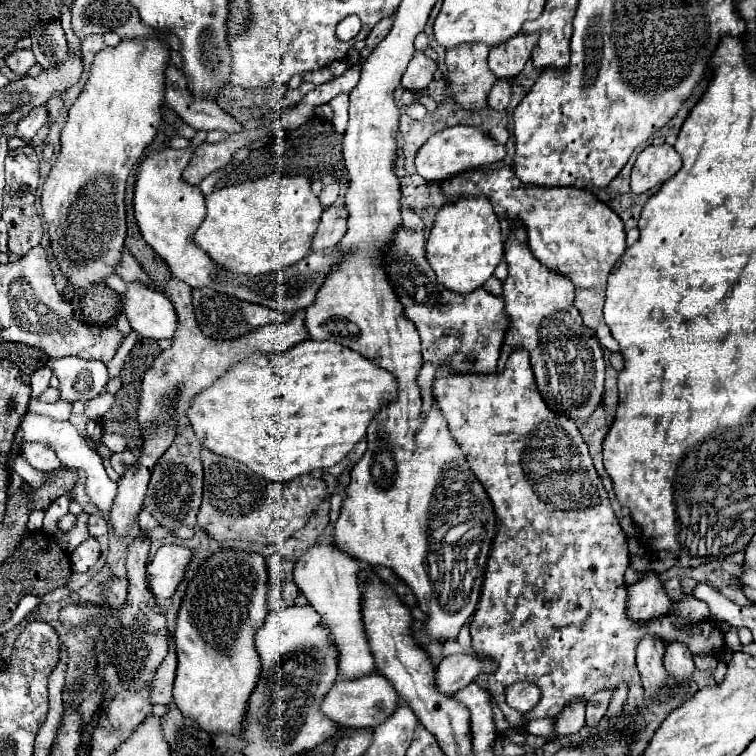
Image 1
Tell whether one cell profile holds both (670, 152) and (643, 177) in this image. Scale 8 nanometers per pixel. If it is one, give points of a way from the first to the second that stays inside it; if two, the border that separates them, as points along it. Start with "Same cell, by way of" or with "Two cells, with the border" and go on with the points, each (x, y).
Same cell, by way of (668, 160), (645, 180)

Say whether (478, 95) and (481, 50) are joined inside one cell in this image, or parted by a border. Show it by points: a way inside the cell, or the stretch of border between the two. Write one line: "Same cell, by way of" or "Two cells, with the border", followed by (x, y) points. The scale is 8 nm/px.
Same cell, by way of (482, 78)

